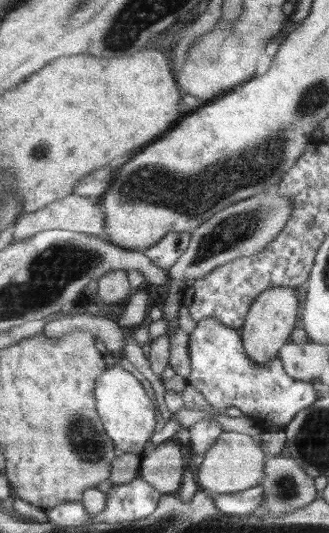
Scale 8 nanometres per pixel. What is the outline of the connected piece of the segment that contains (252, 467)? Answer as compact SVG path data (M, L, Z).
M225 431L204 455L203 462L198 467L197 481L209 493L237 493L263 483L266 453L258 439L250 434Z

